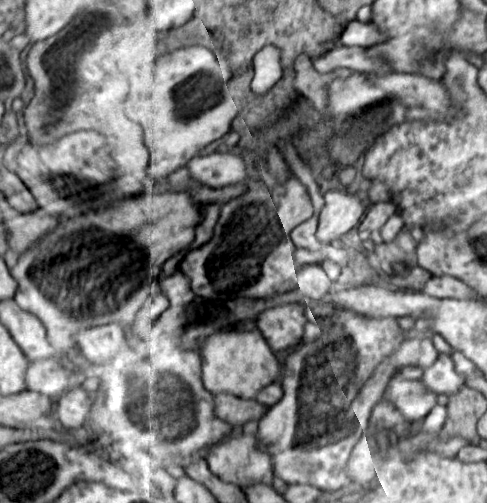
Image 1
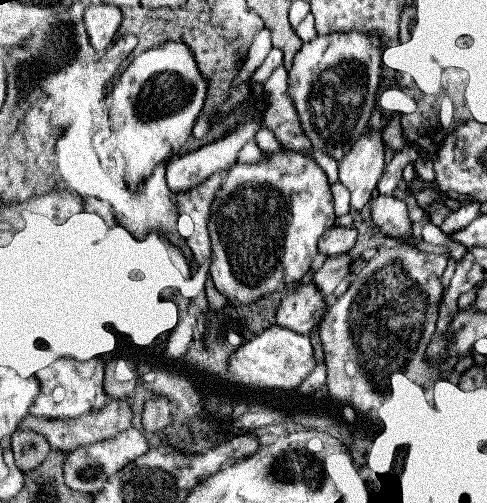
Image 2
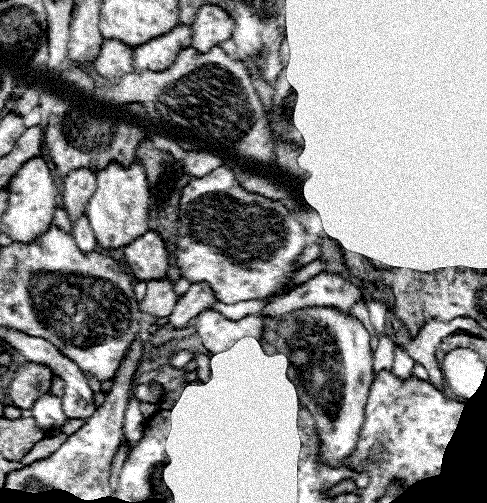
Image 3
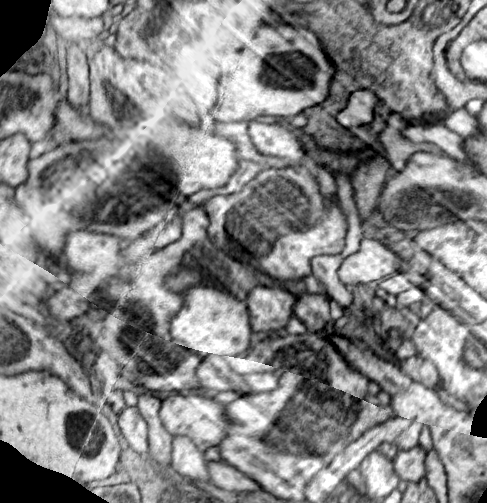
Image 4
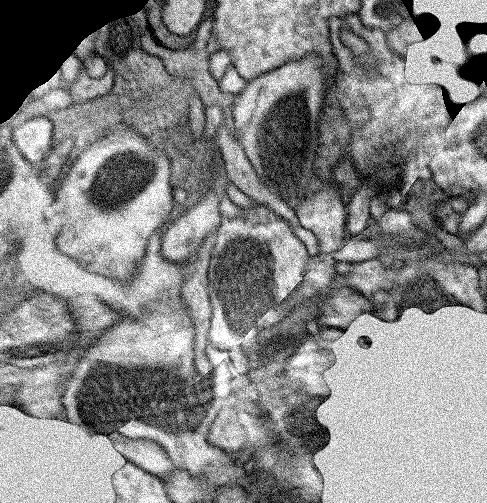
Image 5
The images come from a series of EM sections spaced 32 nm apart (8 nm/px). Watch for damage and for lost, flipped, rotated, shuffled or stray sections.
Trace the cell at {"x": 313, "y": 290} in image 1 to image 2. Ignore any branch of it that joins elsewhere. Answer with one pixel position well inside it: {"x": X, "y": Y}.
{"x": 334, "y": 272}

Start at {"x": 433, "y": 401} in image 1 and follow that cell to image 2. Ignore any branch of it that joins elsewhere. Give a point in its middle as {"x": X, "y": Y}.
{"x": 471, "y": 330}

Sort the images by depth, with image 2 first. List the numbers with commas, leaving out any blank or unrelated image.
2, 5, 3, 4, 1

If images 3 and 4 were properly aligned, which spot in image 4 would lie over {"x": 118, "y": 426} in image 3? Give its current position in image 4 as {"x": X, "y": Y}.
{"x": 411, "y": 383}

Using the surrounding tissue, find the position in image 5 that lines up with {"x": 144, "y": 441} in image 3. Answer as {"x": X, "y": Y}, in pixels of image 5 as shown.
{"x": 483, "y": 184}

